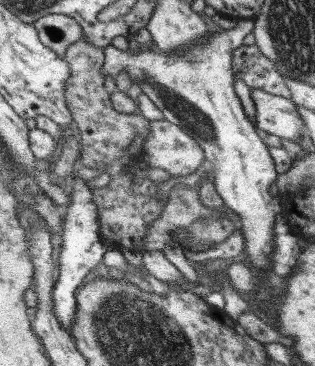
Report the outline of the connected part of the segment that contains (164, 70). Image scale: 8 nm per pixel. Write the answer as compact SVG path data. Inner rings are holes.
M253 18L238 20L233 29L211 30L211 36L199 44L193 46L189 52L175 52L175 54L157 53L153 50L140 47L139 52L133 54L131 50L119 50L115 46L109 46L104 49L105 60L102 64L102 74L105 76L119 76L121 71L127 72L134 80L134 90L143 92L148 98L162 111L165 119L173 124L181 125L185 132L193 136L197 142L204 148L206 160L212 164L212 174L214 176L214 186L226 202L226 207L240 217L241 230L245 238L245 252L250 265L263 271L267 276L275 276L271 269L271 254L273 254L273 226L277 214L284 214L287 201L280 195L271 196L271 184L277 180L277 168L275 162L267 150L267 144L261 139L261 133L258 131L257 124L253 124L235 94L236 72L234 71L233 53L243 47L245 36L254 32Z

